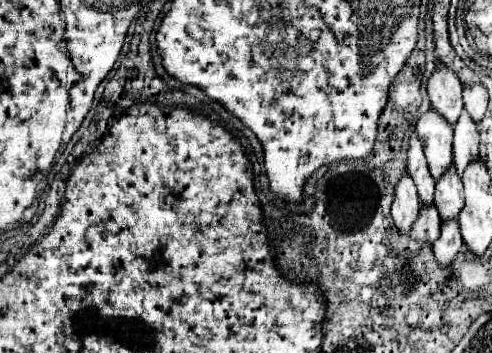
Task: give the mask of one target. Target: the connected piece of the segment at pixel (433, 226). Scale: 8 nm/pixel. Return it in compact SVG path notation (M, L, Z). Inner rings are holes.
M435 206L421 208L419 220L413 224L413 230L411 230L411 238L427 246L433 246L439 238L439 228L441 228L441 222L437 216L437 208Z

